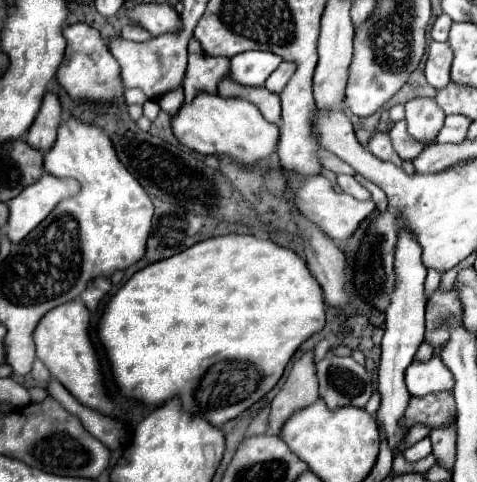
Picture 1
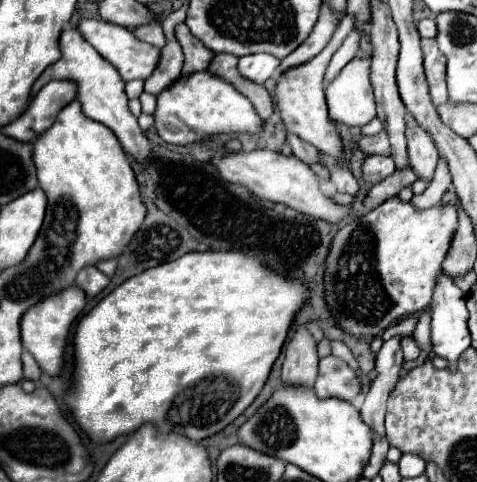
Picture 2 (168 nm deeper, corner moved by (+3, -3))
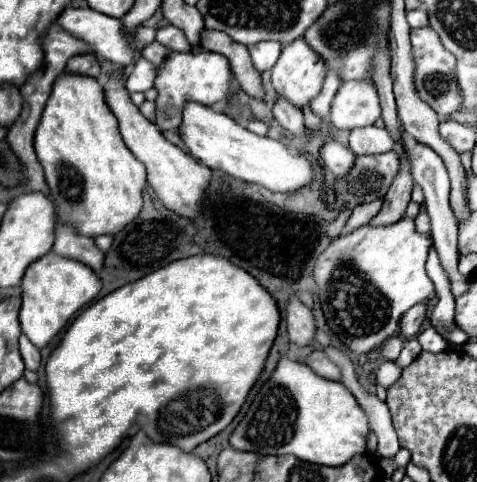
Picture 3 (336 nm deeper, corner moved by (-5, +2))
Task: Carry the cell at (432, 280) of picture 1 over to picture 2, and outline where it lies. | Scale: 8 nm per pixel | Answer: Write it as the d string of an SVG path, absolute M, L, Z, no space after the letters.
M407 317L403 319L399 324L388 328L382 334L383 341L387 341L396 335L400 335L402 337L409 337L412 335L413 331L416 328L418 320L413 317Z

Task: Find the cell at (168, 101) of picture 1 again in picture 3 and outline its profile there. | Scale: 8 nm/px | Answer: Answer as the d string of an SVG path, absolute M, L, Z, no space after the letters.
M152 42L150 46L146 46L144 48L144 58L148 60L148 62L152 62L154 64L154 68L158 70L160 68L160 64L162 64L162 60L166 60L168 58L168 48L160 48L160 44L158 42Z

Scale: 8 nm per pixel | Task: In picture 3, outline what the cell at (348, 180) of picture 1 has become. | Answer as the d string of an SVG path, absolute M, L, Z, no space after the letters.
M330 140L322 152L320 152L322 160L324 160L324 166L334 174L334 176L346 176L350 170L352 170L352 164L356 162L356 156L346 150L344 146L340 146L338 142Z

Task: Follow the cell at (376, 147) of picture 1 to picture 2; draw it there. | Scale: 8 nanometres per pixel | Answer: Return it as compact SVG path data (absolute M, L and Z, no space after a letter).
M372 155L366 157L362 163L362 179L376 185L380 181L384 181L388 175L392 175L396 171L392 157L382 157L382 155Z

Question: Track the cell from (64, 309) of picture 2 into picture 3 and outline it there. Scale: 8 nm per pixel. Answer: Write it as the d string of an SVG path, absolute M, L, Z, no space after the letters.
M48 252L46 256L28 266L20 286L22 332L34 346L38 348L48 346L58 336L58 332L68 324L68 320L72 320L72 316L86 304L90 304L98 292L100 292L100 280L88 266L70 258L56 256L54 252Z

